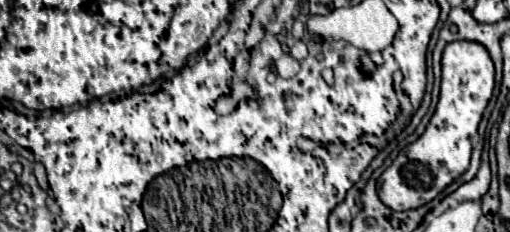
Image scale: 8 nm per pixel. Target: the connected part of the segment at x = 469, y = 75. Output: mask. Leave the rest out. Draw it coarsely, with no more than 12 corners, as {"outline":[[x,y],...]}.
{"outline":[[484,45],[442,53],[424,133],[378,179],[394,211],[432,201],[470,163],[494,91]]}

